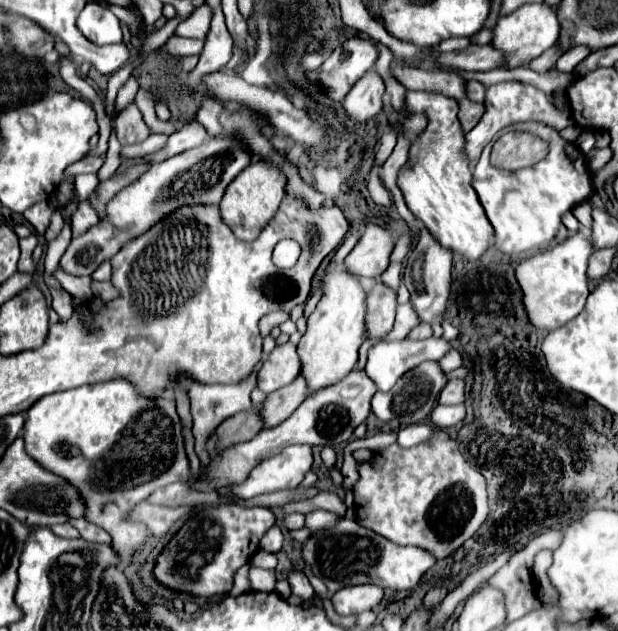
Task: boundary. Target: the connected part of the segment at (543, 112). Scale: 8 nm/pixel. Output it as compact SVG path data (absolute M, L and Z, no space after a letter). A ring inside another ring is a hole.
M500 82L500 84L494 84L488 88L486 92L486 112L482 116L482 120L466 134L466 148L464 152L470 156L472 164L478 162L482 150L486 144L490 144L494 140L494 136L510 126L510 124L516 124L516 122L526 122L526 120L536 120L536 122L544 122L556 130L562 130L566 126L572 126L572 116L566 114L566 112L560 112L558 108L554 108L554 104L550 102L548 94L538 90L536 86L532 84L524 84L524 82Z

